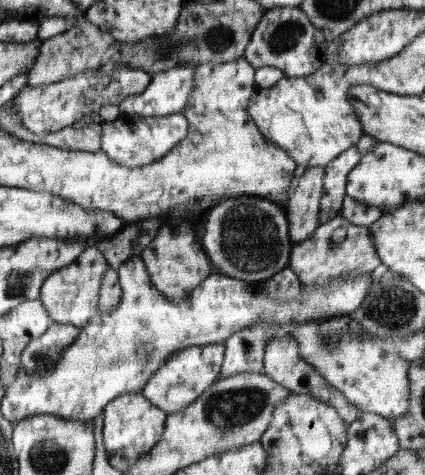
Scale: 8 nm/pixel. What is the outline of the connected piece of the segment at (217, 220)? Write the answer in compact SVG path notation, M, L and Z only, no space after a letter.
M238 195L222 198L220 202L204 212L203 234L200 241L215 271L221 275L253 283L270 279L274 273L284 270L289 263L293 243L289 239L289 224L284 209L278 204L258 196Z

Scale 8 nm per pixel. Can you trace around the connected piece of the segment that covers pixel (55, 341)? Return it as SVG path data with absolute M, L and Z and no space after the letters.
M52 322L47 331L32 340L22 352L21 364L28 376L48 376L64 350L76 340L80 327Z

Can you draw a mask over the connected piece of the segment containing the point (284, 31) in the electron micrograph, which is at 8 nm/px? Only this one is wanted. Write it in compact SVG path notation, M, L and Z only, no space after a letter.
M299 7L268 9L253 30L243 57L256 69L274 66L282 70L285 77L308 76L325 63L328 45L325 34L316 28Z

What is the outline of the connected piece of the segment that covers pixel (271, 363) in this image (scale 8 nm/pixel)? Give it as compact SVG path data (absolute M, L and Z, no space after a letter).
M290 334L275 336L268 342L263 358L262 372L274 380L274 382L281 384L284 388L289 388L293 394L310 395L315 399L328 403L336 410L347 427L349 427L352 422L360 420L364 414L343 395L343 392L334 388L316 368L314 368L313 364L304 361L304 358L300 356L298 342L296 342Z

